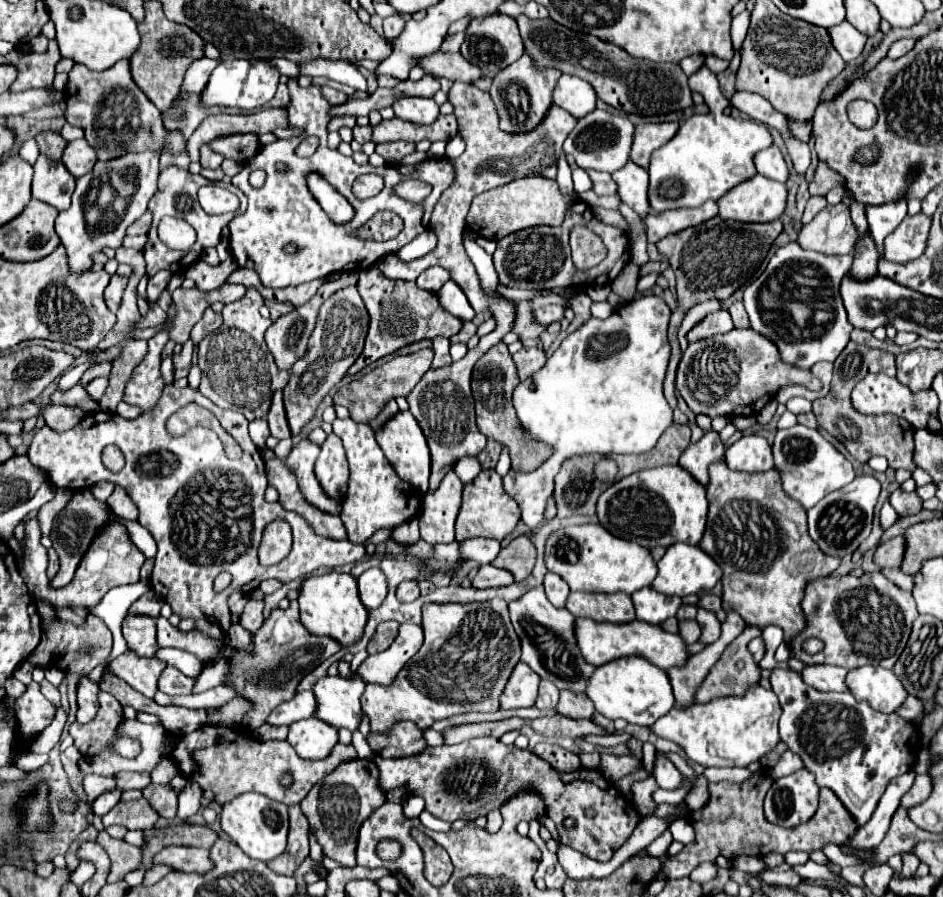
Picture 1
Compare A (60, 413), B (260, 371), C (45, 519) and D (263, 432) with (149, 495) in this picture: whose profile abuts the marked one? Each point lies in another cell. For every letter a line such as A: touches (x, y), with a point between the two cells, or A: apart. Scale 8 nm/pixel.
A: touches (68, 428)
B: touches (221, 407)
C: touches (64, 488)
D: touches (251, 438)

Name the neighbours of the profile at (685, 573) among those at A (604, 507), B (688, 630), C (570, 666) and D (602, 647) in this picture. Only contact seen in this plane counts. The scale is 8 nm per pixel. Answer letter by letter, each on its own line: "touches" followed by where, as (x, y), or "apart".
A: touches (683, 543)
B: apart
C: apart
D: apart

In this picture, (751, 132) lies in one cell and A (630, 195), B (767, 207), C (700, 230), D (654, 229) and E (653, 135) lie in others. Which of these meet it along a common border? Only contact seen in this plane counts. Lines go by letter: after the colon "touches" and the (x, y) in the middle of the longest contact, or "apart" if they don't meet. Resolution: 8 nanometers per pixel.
A: touches (647, 192)
B: touches (735, 187)
C: apart
D: touches (685, 207)
E: touches (663, 144)

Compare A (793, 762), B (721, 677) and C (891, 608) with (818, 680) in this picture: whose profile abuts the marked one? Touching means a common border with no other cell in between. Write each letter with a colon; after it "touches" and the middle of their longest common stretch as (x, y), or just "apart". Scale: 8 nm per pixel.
A: apart
B: apart
C: touches (830, 665)

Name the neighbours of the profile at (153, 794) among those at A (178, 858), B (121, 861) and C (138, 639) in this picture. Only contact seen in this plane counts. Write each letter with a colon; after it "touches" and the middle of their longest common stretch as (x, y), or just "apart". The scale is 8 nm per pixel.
A: apart
B: apart
C: apart

